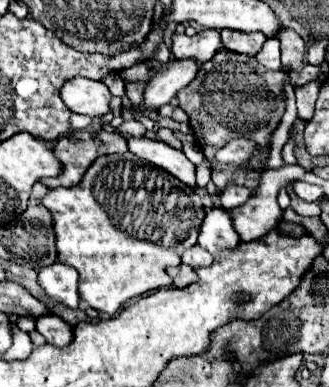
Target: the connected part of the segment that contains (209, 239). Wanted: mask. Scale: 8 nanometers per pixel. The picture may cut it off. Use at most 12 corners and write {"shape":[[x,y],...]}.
{"shape":[[220,208],[206,212],[198,244],[216,254],[236,248],[240,236]]}

